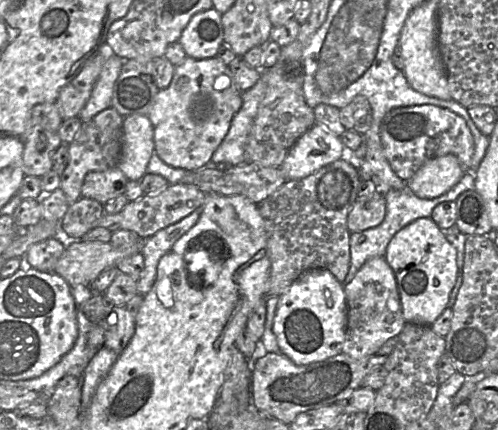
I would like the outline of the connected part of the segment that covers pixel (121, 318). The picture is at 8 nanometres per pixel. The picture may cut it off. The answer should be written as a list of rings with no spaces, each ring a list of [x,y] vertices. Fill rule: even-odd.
[[[145,290],[136,294],[129,302],[114,306],[105,318],[105,341],[107,347],[121,354],[135,333],[136,316],[142,305]]]

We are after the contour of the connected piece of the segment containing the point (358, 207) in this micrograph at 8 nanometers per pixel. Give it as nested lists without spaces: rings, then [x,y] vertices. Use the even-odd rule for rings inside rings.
[[[381,192],[359,197],[348,214],[348,229],[351,233],[361,232],[378,226],[386,215],[386,199]]]

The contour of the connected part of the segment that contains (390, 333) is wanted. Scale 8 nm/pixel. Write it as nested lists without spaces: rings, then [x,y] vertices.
[[[385,257],[368,259],[353,280],[344,286],[347,303],[347,326],[342,353],[360,359],[377,353],[390,338],[396,337],[407,323],[403,317],[393,269]]]

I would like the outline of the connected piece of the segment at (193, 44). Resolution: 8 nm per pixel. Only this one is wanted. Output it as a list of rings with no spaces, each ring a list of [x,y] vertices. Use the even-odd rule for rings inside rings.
[[[211,8],[191,17],[178,40],[187,56],[195,59],[216,57],[224,43],[221,15]]]

